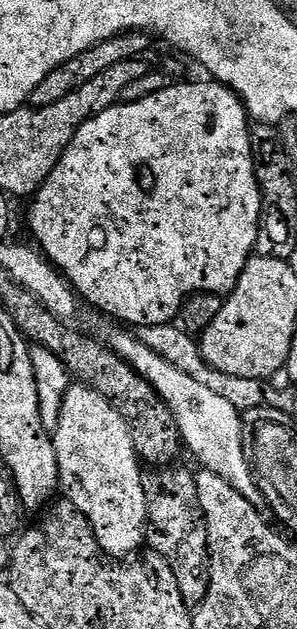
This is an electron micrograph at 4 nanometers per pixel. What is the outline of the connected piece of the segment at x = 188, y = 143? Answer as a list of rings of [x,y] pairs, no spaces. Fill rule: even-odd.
[[[214,79],[187,81],[184,85],[168,83],[164,89],[145,99],[125,101],[101,111],[89,123],[73,135],[73,143],[61,155],[57,167],[45,179],[45,183],[30,198],[31,210],[27,213],[27,225],[35,236],[34,244],[44,257],[67,278],[71,288],[84,302],[95,309],[124,321],[127,325],[169,325],[178,318],[183,304],[194,293],[218,293],[226,295],[241,279],[245,263],[256,252],[259,244],[259,227],[263,219],[263,192],[255,174],[255,151],[251,145],[252,122],[238,93]]]

